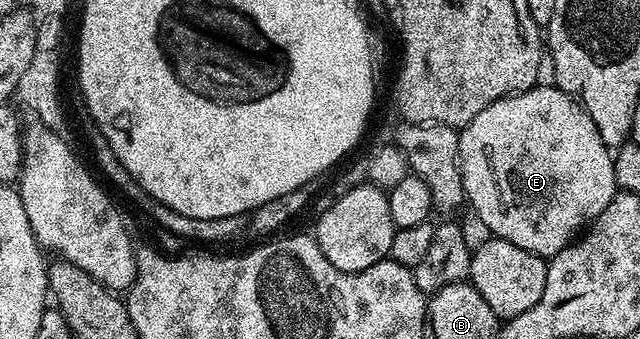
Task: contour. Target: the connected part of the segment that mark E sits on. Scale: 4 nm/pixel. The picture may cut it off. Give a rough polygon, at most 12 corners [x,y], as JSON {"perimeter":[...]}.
{"perimeter":[[557,86],[458,132],[468,204],[543,258],[620,190],[612,149]]}

